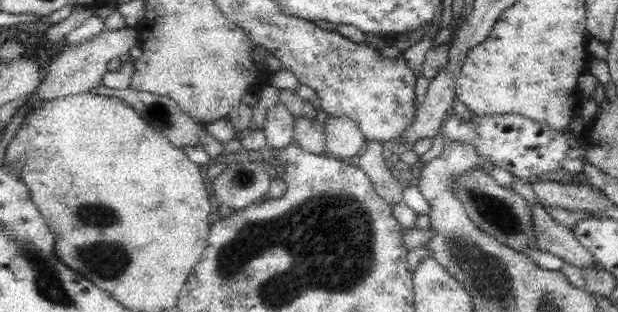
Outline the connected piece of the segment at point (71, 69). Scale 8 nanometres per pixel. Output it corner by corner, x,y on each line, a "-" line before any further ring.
126,26
118,31
107,31
104,28
104,31
93,41
75,49
65,49
54,62
44,67
41,83
25,100
25,103
29,104
27,112
31,112
41,103
64,98
64,96
88,93
90,89
96,88
107,71
107,62
129,54
128,51
132,46
138,46
137,31
134,27

